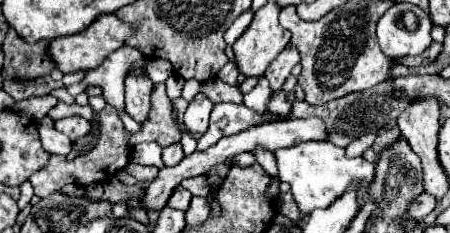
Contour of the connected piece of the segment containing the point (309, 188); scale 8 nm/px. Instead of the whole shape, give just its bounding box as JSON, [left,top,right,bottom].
[274,142,376,216]

